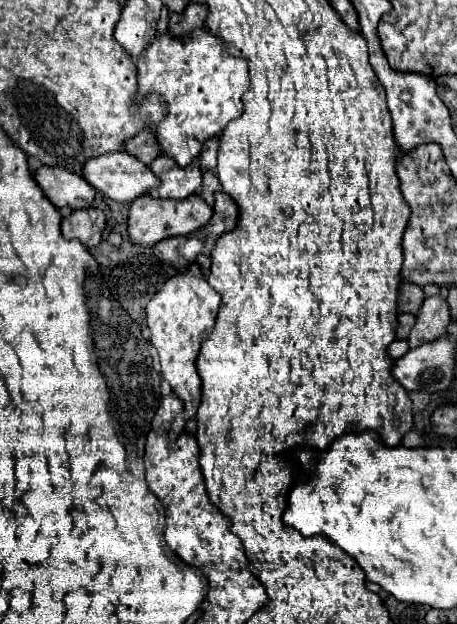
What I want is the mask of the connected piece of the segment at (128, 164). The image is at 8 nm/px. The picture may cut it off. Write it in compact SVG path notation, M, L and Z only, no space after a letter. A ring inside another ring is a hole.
M112 152L112 154L102 154L86 162L84 174L82 174L98 192L102 192L106 198L112 198L116 202L132 202L138 196L144 196L152 188L160 186L160 178L150 172L146 164L142 164L136 156L130 156L128 152Z

